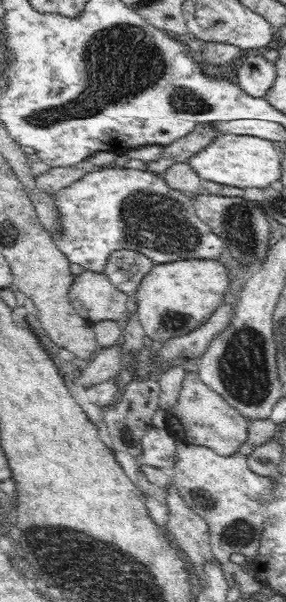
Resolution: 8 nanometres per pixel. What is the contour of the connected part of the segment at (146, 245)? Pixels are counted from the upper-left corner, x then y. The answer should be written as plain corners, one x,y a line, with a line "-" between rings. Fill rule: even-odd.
129,168
95,169
82,179
65,187
52,196
58,210
60,231
51,233
58,249
70,260
85,270
104,273
111,252
129,249
150,258
155,264
172,263
191,259
215,259
225,251
224,242
214,235
200,218
193,204
193,196
172,189
163,178
154,172
136,171

